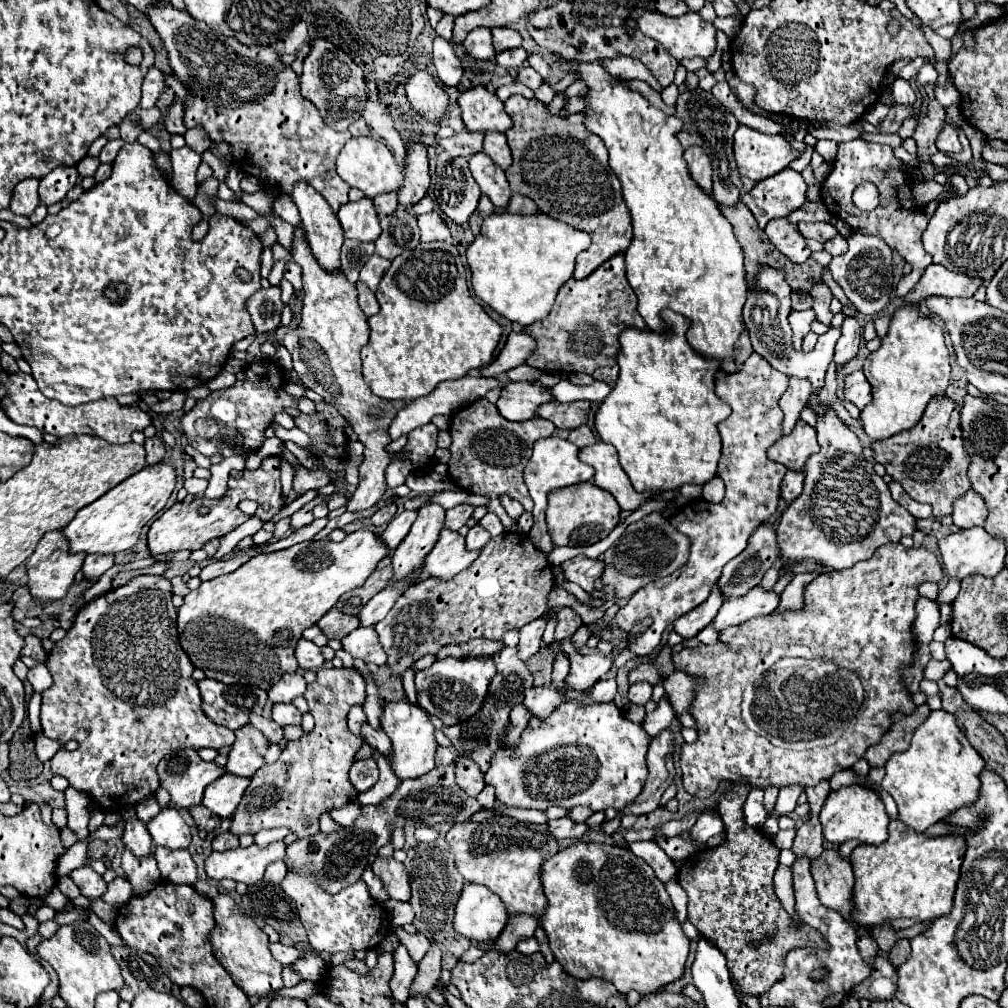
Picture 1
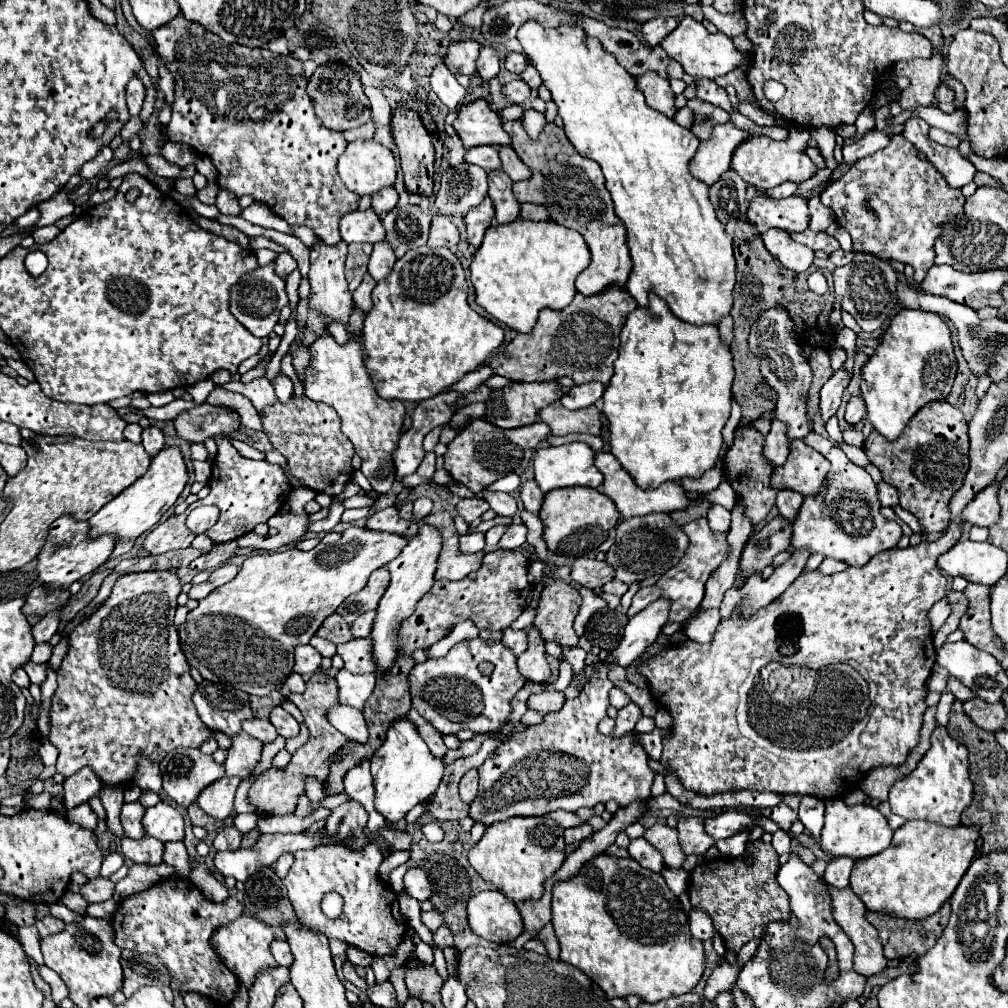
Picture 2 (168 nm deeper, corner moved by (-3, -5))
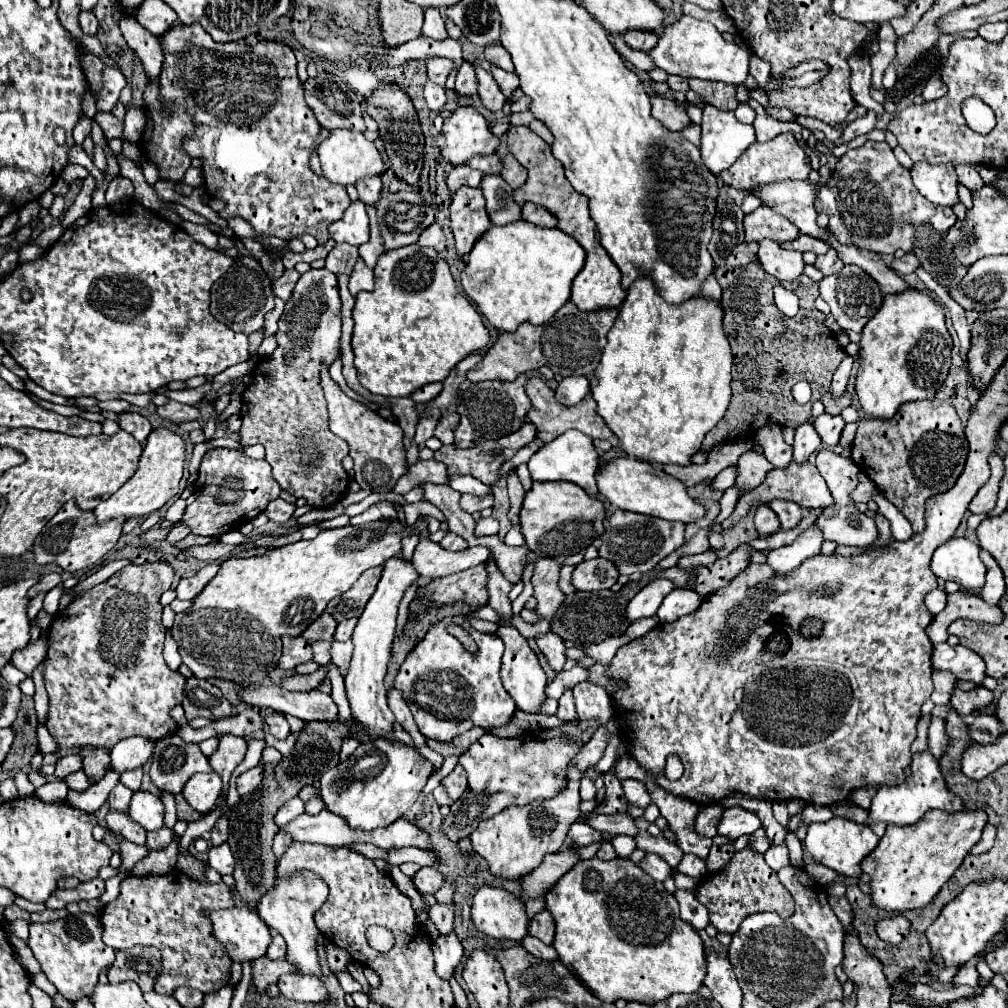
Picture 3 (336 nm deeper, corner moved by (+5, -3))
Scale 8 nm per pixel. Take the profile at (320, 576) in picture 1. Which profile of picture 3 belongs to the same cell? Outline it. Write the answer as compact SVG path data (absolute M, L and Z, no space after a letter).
M374 522L362 526L344 526L322 530L314 540L300 540L276 548L264 556L228 558L220 572L206 584L186 612L176 614L172 636L178 642L182 664L186 664L196 678L220 678L240 686L260 686L268 674L278 666L282 654L282 634L300 636L338 594L346 592L364 570L384 564L402 550L402 536L406 528L398 522Z

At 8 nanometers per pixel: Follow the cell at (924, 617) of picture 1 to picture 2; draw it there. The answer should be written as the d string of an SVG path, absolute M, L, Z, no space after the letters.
M944 596L942 600L938 600L934 606L932 606L932 610L930 610L930 622L932 622L932 630L936 632L936 628L940 628L944 622L946 622L946 618L950 616L950 604L948 604L948 598Z

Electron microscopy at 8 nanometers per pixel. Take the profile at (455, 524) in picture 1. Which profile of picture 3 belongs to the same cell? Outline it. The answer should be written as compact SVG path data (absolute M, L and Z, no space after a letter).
M462 494L460 498L460 508L468 514L474 514L474 512L482 512L484 508L490 508L492 506L492 496L472 496L472 494Z

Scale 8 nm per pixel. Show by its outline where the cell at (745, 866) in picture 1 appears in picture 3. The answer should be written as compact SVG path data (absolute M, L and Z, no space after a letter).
M752 846L736 852L726 868L708 874L696 888L696 900L710 912L710 924L724 934L736 934L742 920L756 912L776 912L782 918L794 914L794 900L790 892L780 884L776 872L764 862L764 856Z

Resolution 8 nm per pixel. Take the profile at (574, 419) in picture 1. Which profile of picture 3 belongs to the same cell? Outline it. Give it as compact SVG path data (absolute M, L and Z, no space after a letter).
M530 378L528 384L526 384L526 392L528 392L530 400L532 400L532 408L530 408L530 412L528 412L526 416L528 416L528 420L538 428L538 438L540 438L544 444L546 444L546 442L552 442L554 438L558 438L560 434L564 434L564 432L570 430L570 428L576 428L576 430L588 434L590 438L610 438L612 432L608 430L606 422L598 416L598 412L596 412L596 402L594 402L594 398L592 398L590 394L588 394L580 404L568 408L568 406L562 406L562 404L556 402L554 392L544 384L542 378Z

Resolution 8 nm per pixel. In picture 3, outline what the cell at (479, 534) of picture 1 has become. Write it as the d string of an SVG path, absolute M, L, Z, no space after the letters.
M448 532L448 534L442 538L440 546L446 548L446 550L464 550L464 548L468 548L468 542L466 542L462 536Z

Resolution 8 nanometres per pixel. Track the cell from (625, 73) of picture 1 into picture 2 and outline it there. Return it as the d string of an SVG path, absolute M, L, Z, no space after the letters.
M644 72L642 76L638 76L638 88L646 96L646 102L650 104L650 108L662 112L668 118L674 118L678 108L674 104L676 96L674 96L668 80L658 76L656 72Z

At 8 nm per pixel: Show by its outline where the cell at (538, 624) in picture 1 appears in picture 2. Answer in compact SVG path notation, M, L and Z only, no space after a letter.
M536 628L528 630L528 648L516 658L518 672L526 678L526 682L544 684L550 678L550 666L546 662L544 640Z

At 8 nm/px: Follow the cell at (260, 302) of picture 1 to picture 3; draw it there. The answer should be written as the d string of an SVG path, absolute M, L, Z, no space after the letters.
M236 256L228 272L212 286L212 314L218 322L230 326L234 332L252 334L264 326L264 314L274 306L272 282L262 270L260 262L250 256Z

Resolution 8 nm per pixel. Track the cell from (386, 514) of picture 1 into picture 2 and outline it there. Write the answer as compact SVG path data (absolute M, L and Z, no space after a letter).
M396 506L384 508L384 510L374 512L372 516L368 516L366 528L368 530L388 530L388 532L394 532L394 534L400 534L400 536L408 536L408 538L418 534L418 524L414 524L410 520L402 520L398 516Z

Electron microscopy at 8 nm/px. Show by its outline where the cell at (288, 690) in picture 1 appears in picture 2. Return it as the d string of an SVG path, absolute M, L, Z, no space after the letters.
M292 672L292 674L286 678L286 682L282 684L280 692L282 692L284 698L288 698L288 694L292 694L292 692L304 692L304 680L302 680L302 676Z

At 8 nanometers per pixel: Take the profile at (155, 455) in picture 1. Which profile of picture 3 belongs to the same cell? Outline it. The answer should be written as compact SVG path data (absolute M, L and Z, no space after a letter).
M124 412L124 414L120 414L120 422L118 422L118 424L120 424L122 430L126 430L128 434L132 434L140 444L146 442L148 434L152 432L152 426L150 426L148 418L144 418L144 416L140 416L140 414Z

